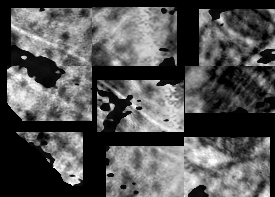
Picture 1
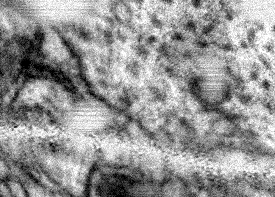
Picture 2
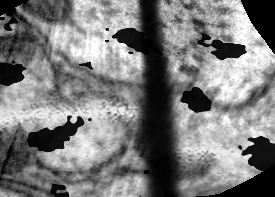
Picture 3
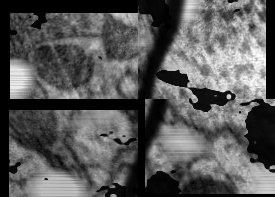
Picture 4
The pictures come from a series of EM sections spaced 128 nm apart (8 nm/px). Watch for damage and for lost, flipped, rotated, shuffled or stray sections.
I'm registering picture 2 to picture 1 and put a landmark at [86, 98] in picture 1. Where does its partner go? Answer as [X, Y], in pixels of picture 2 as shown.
[178, 32]

